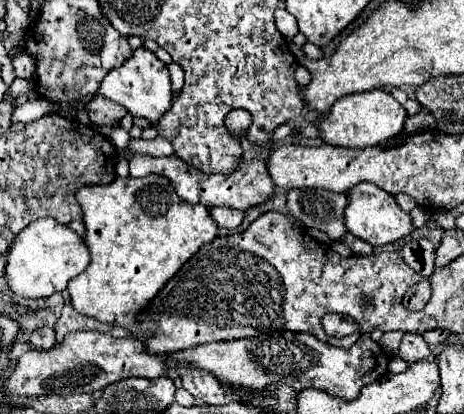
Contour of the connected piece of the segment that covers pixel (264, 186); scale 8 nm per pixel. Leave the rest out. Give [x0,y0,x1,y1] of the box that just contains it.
[125,124,291,210]

